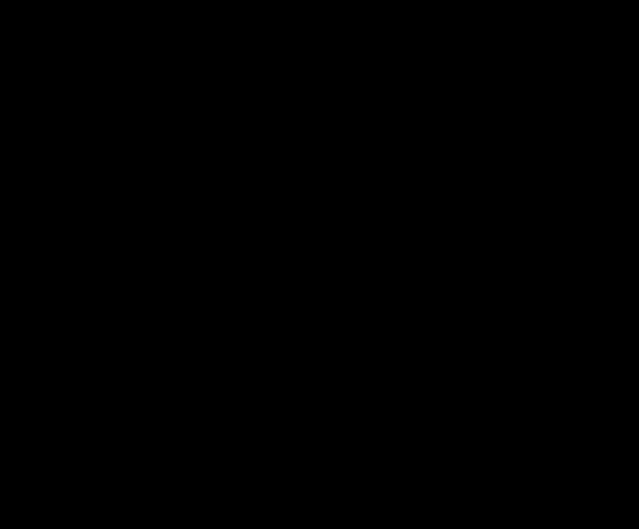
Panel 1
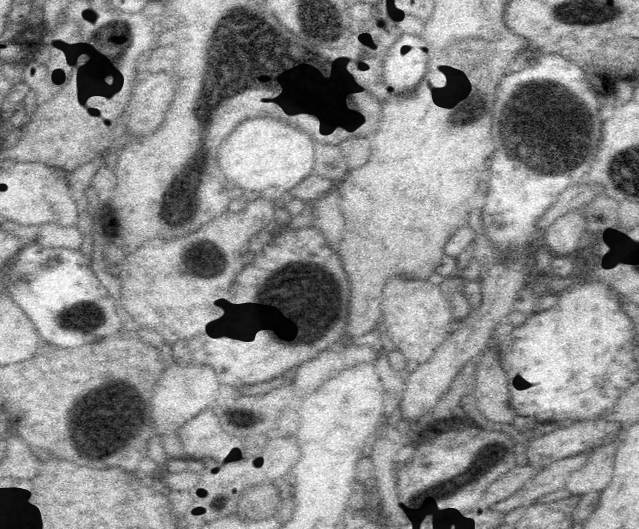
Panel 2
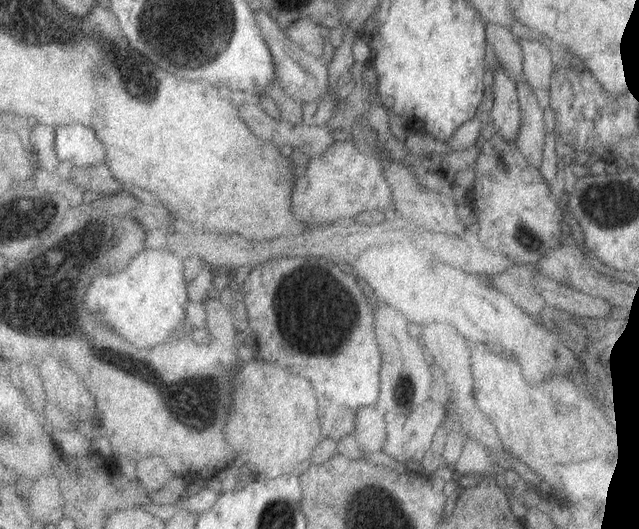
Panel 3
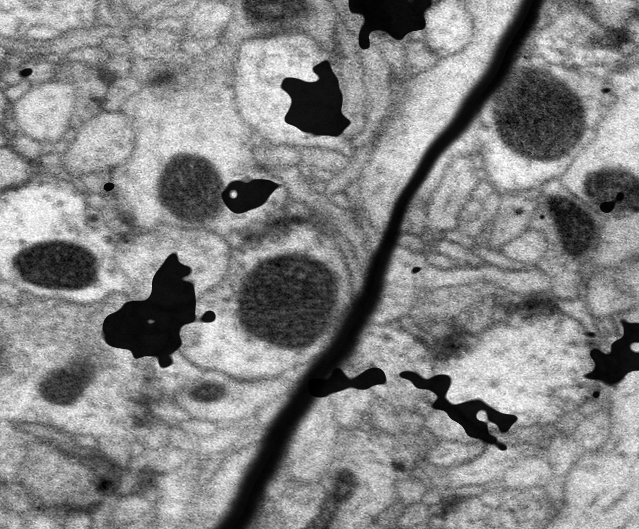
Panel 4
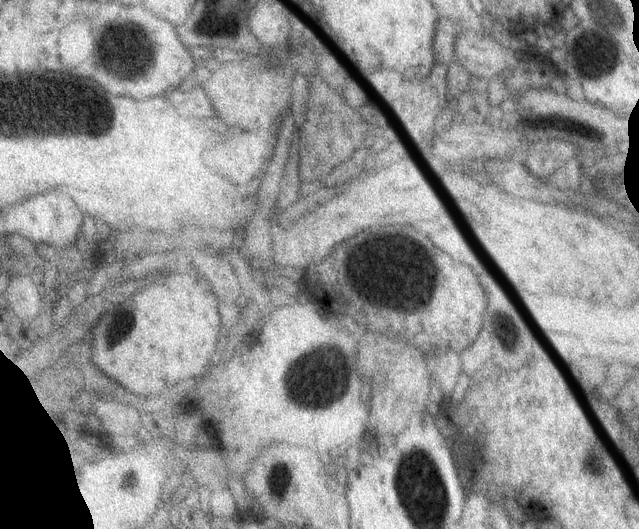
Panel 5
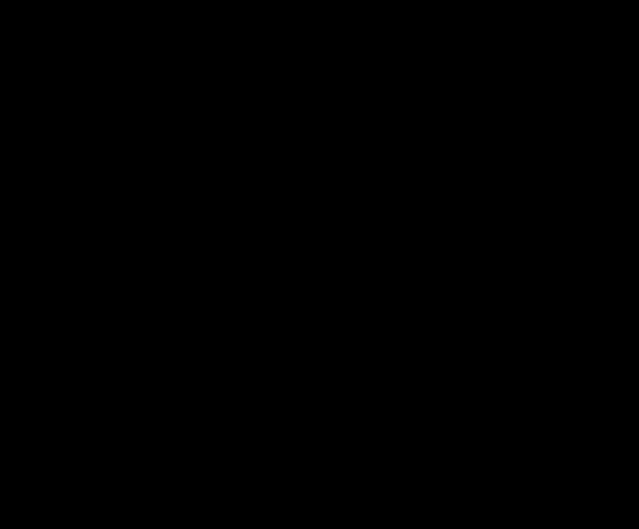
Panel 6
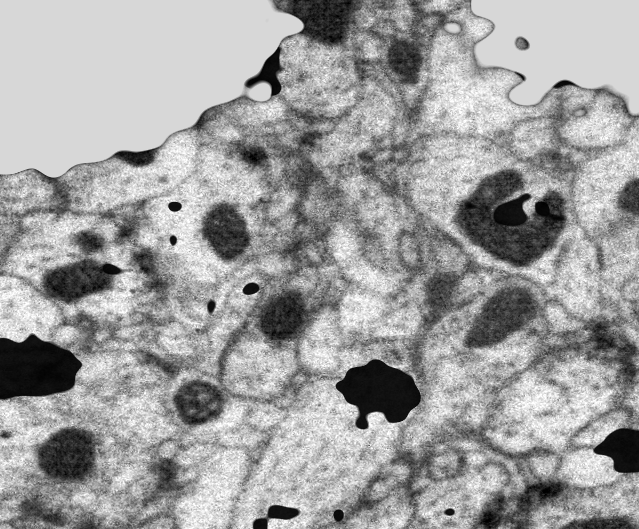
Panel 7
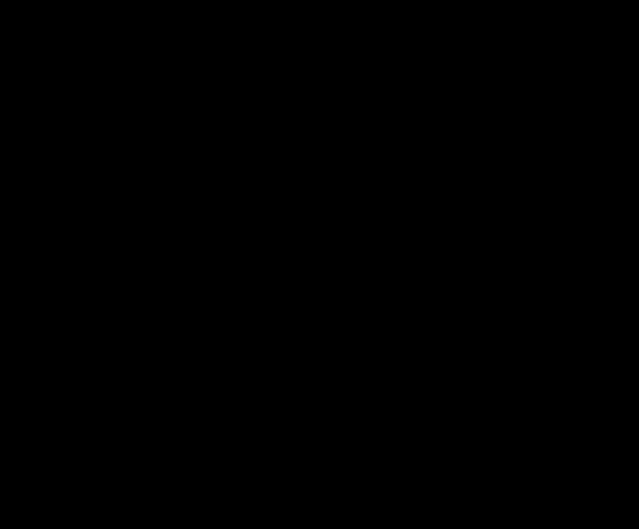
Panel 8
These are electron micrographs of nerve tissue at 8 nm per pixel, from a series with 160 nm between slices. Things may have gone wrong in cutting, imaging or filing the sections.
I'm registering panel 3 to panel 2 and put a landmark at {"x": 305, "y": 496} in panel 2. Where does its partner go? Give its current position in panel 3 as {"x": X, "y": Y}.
{"x": 497, "y": 339}

